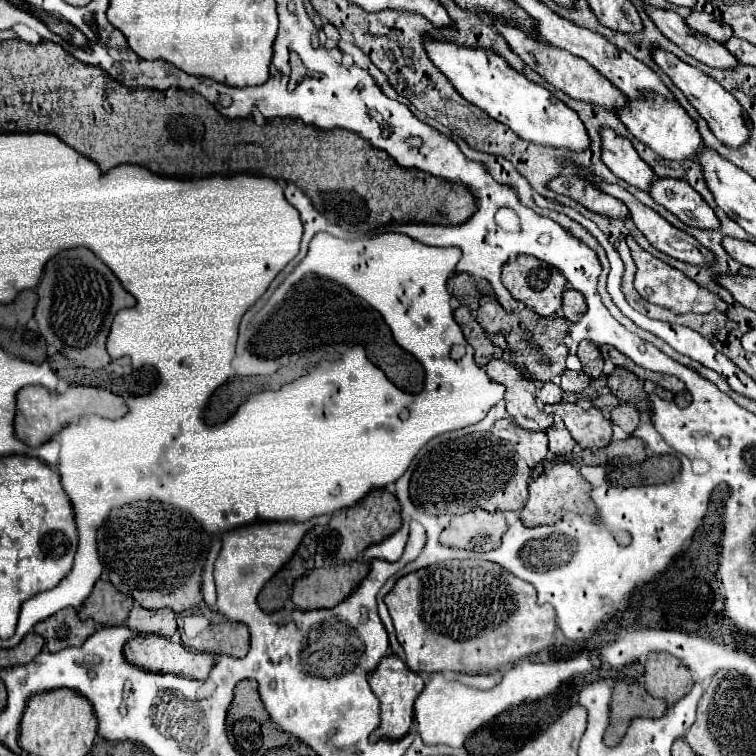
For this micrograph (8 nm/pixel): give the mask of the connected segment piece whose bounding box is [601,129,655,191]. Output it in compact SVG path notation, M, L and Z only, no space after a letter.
M605 129L601 133L603 139L603 163L623 181L627 181L629 185L641 189L641 191L649 191L651 183L655 181L655 173L653 169L639 157L639 153L633 149L631 141L617 135L611 129Z

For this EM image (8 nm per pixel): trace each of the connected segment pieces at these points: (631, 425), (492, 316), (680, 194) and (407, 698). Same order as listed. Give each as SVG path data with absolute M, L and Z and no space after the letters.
M621 403L611 411L611 421L619 425L623 431L633 433L635 427L639 425L639 411L629 403Z
M481 295L479 299L479 309L477 309L477 323L483 327L485 333L501 333L505 331L505 339L511 351L511 363L523 371L529 373L531 379L539 381L553 381L565 371L565 359L567 359L567 321L559 315L549 315L549 317L539 317L531 309L521 309L521 311L505 311L495 297Z
M657 179L649 195L659 205L663 205L673 215L677 215L685 225L697 229L713 229L713 231L721 227L721 221L717 219L715 211L703 201L703 197L687 181Z
M393 653L385 655L381 659L381 663L377 665L375 671L369 673L369 685L373 689L373 693L377 695L379 703L381 703L381 723L379 727L371 733L371 741L377 741L381 737L385 739L401 739L407 735L411 723L413 723L413 703L417 699L417 695L423 691L425 681L419 673L413 673L411 669L407 669L407 665Z

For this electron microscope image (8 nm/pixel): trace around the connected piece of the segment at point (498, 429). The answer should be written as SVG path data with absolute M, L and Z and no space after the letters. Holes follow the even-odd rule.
M513 419L495 421L487 433L457 439L439 435L431 439L411 463L411 501L431 515L461 515L471 509L519 511L527 501L531 469L547 455L545 431L527 431ZM457 457L457 465L455 465Z

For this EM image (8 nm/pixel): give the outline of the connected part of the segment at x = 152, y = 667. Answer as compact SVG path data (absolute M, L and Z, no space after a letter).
M139 633L125 643L123 653L125 653L129 663L143 667L145 671L175 673L175 675L185 675L185 677L193 677L193 679L207 679L207 675L211 673L211 669L215 665L215 655L211 655L211 653L191 653L179 641L167 639L163 635L143 635L143 633Z

